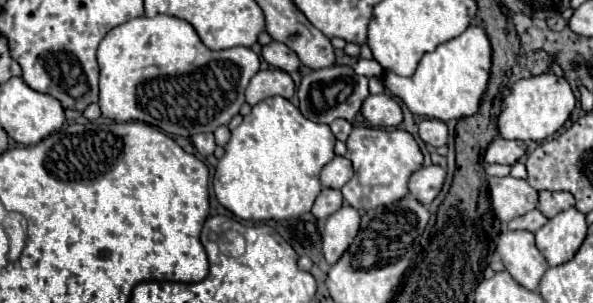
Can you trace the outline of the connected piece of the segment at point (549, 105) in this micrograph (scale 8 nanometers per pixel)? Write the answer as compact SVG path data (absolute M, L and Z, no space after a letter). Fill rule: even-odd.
M554 73L520 79L504 97L504 107L502 113L498 115L498 131L504 139L546 141L570 119L574 107L576 97L566 79L556 77Z

